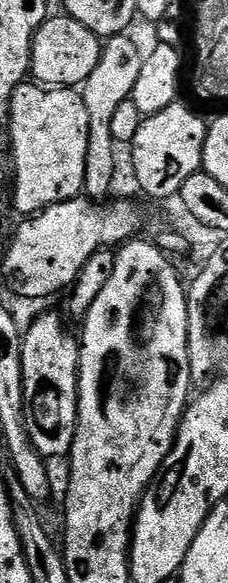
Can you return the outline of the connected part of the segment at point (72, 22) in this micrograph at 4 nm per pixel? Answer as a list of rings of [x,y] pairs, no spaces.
[[[69,16],[61,17],[47,17],[36,32],[30,73],[35,83],[47,88],[78,88],[86,83],[88,76],[92,76],[92,68],[96,68],[102,55],[103,43],[98,35],[84,28],[84,24]]]

